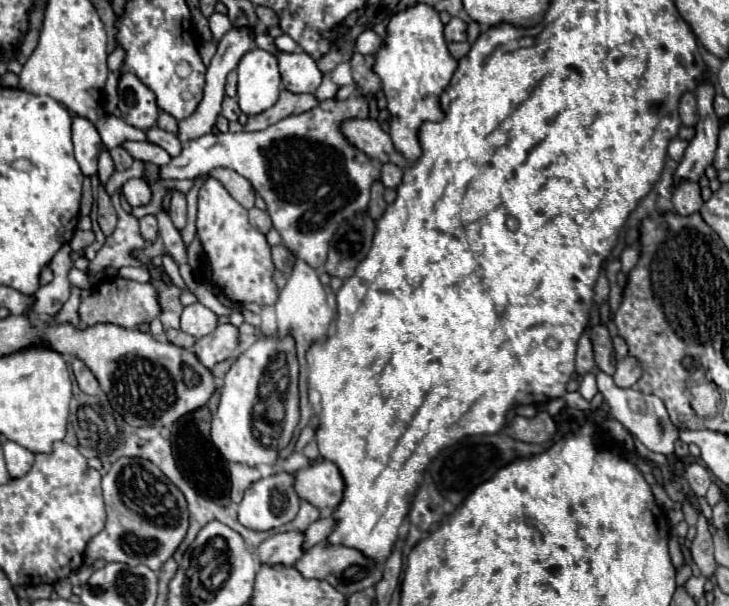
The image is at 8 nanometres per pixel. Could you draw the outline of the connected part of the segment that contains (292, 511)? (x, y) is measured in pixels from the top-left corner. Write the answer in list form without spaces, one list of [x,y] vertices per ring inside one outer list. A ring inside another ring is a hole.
[[[277,472],[273,476],[257,480],[245,492],[245,496],[237,508],[239,522],[251,530],[273,530],[273,528],[279,528],[279,526],[291,522],[297,516],[297,510],[301,504],[301,498],[295,494],[293,482],[295,482],[295,476],[289,472]]]

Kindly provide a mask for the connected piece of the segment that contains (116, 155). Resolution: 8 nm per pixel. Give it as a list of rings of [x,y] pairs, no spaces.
[[[115,148],[115,150],[111,150],[111,156],[113,156],[113,160],[117,162],[119,168],[129,168],[129,166],[133,164],[131,154],[129,154],[127,150],[123,150],[123,148]]]

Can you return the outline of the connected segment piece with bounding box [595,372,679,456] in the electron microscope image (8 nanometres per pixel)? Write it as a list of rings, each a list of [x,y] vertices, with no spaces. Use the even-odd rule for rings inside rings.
[[[597,372],[595,378],[597,378],[599,392],[603,394],[603,398],[609,406],[609,414],[615,420],[619,420],[627,428],[627,432],[631,432],[651,452],[661,452],[665,456],[673,454],[673,444],[679,438],[679,430],[669,422],[669,414],[657,396],[647,396],[647,394],[637,392],[633,388],[617,388],[613,384],[613,378],[603,372]]]

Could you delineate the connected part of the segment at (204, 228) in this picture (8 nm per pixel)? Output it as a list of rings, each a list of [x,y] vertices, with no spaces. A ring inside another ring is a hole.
[[[209,178],[199,192],[197,234],[203,244],[205,264],[213,274],[213,284],[217,284],[231,302],[257,302],[261,306],[277,302],[279,288],[273,282],[275,266],[271,260],[271,246],[259,230],[251,230],[247,210],[215,178]]]

